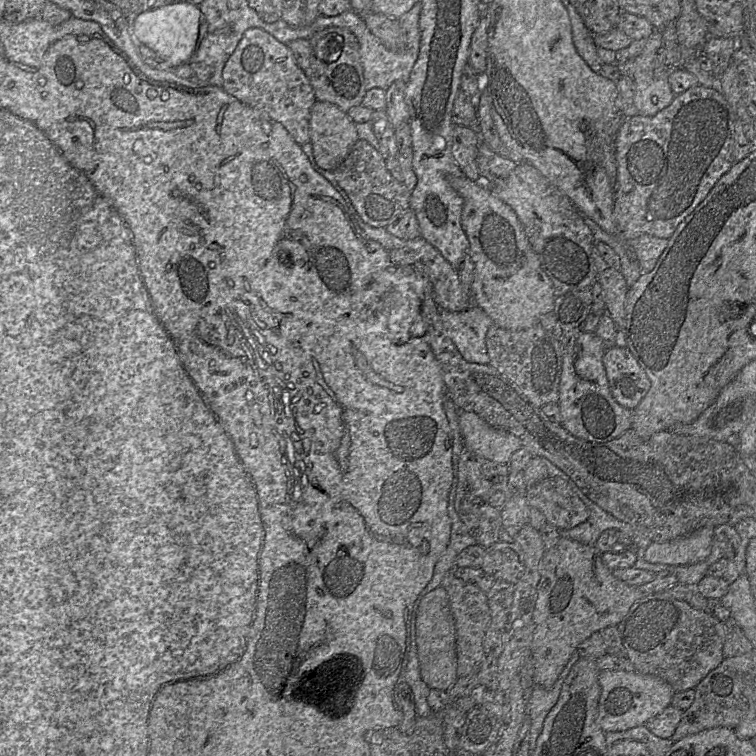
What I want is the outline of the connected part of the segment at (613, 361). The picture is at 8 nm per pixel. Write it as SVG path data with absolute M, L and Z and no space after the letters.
M627 347L607 349L603 365L613 398L621 406L634 410L651 387L645 371Z

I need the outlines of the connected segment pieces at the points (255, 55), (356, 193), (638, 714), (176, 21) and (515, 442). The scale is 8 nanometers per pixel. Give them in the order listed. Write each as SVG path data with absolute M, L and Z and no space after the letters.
M249 28L243 34L235 51L227 60L222 72L222 88L244 104L265 111L281 123L300 146L310 141L311 109L316 101L314 90L305 74L296 64L289 47L261 28Z
M358 139L345 160L333 172L361 221L371 227L385 228L410 209L411 191L391 175L380 152L365 140Z
M600 671L598 682L601 693L596 721L605 733L644 725L671 705L672 697L676 693L660 677L636 671Z
M180 2L138 14L133 20L133 35L142 45L151 48L169 67L190 60L199 45L201 12L198 6Z
M461 411L459 423L464 445L482 458L509 465L513 453L522 447L518 437L491 427L474 412Z

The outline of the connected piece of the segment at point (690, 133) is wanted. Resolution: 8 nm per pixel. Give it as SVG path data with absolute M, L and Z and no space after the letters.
M699 84L676 95L669 106L654 116L639 114L624 120L615 141L614 220L621 240L626 242L644 234L671 238L678 225L736 163L733 158L736 119L721 91Z

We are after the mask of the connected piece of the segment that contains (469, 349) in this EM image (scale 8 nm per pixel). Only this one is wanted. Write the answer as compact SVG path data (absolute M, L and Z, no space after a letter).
M476 305L461 312L448 312L438 307L443 334L450 338L464 360L489 364L486 334L493 324L491 318Z

